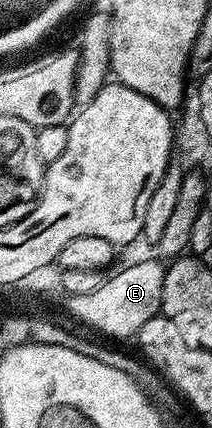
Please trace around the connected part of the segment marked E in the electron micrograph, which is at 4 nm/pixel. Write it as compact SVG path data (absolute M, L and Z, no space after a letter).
M156 258L133 263L110 278L104 278L99 287L85 295L68 296L68 311L81 322L99 332L117 339L134 338L139 327L158 316L161 308L163 279L166 266Z

